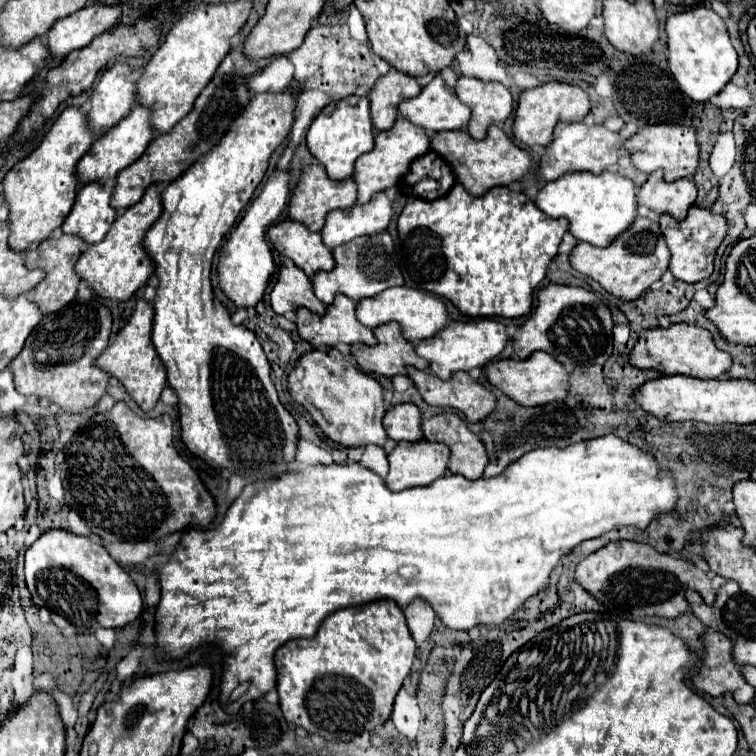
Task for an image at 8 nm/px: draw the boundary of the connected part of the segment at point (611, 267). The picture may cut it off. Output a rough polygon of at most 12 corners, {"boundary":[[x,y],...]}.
{"boundary":[[650,218],[610,246],[578,242],[574,270],[636,300],[668,270],[670,250]]}

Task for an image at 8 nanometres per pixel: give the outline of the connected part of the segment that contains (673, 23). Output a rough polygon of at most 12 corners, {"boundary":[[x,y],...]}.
{"boundary":[[708,6],[666,18],[668,66],[694,102],[738,68]]}

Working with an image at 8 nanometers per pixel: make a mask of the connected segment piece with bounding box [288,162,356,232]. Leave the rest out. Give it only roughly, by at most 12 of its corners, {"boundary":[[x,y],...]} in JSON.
{"boundary":[[322,164],[302,168],[290,220],[320,232],[326,214],[356,204],[356,184],[330,180]]}

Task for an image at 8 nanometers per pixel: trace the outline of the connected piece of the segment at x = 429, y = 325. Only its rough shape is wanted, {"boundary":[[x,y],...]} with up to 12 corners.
{"boundary":[[396,286],[356,304],[366,328],[398,322],[408,342],[440,332],[442,300]]}

